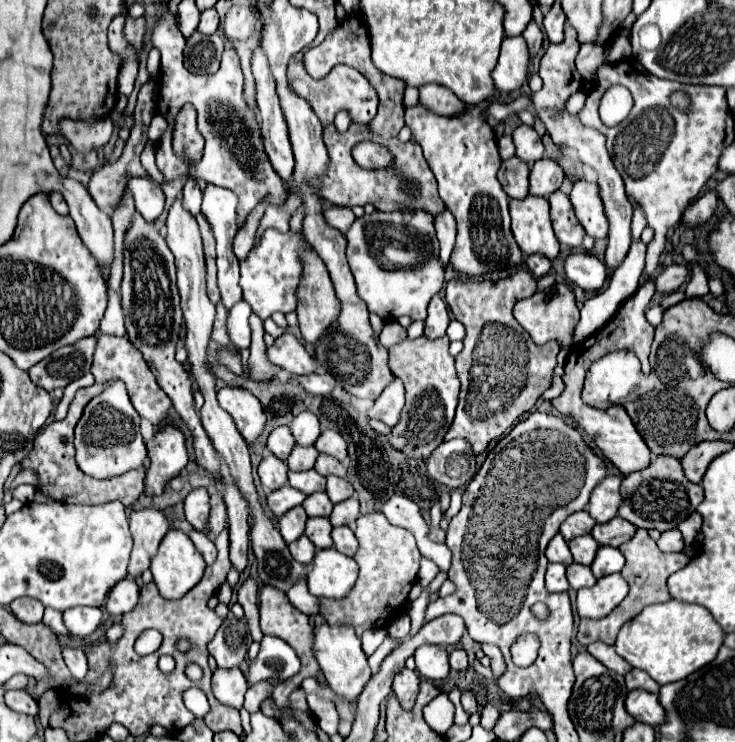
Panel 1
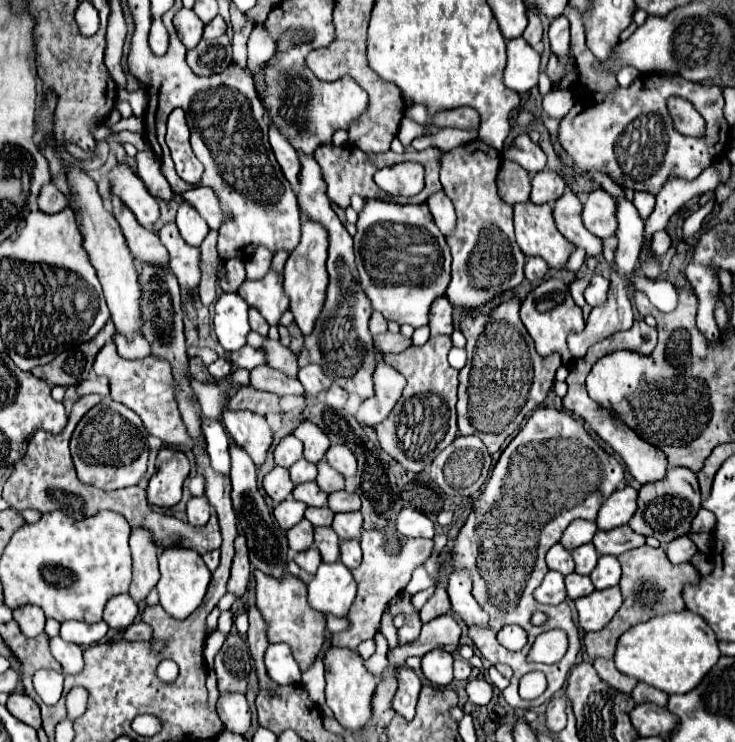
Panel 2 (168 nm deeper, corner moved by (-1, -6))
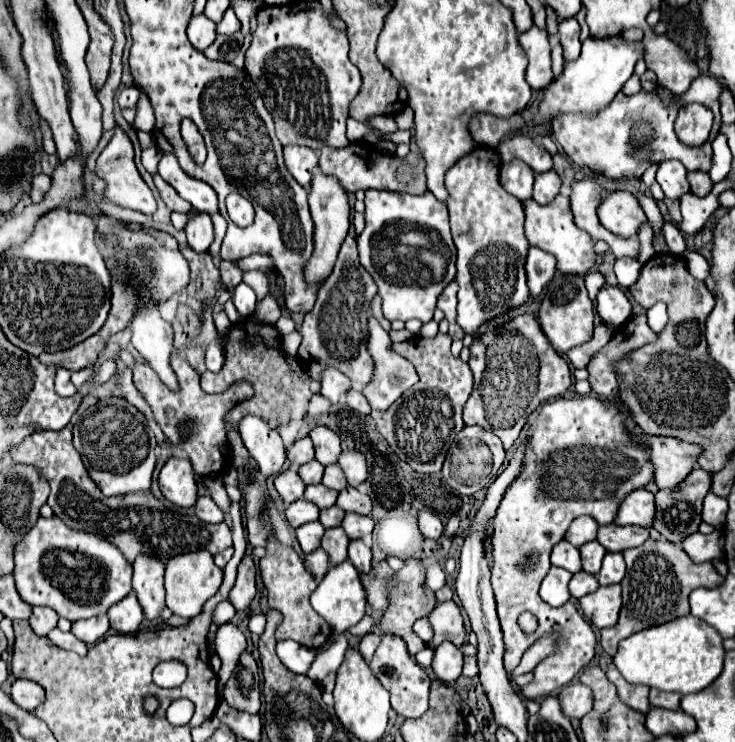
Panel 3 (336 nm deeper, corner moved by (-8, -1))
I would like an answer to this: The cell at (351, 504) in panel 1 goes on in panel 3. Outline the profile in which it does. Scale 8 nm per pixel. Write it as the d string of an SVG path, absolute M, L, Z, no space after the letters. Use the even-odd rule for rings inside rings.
M346 513L342 527L350 539L362 539L364 535L370 535L374 529L374 521L368 515L358 515L358 513Z

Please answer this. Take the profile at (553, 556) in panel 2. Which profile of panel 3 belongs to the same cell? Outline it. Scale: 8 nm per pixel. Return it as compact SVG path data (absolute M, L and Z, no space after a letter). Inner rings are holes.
M562 539L558 545L554 545L552 549L552 565L562 567L570 573L578 573L580 567L580 553L574 545L570 545L566 539Z

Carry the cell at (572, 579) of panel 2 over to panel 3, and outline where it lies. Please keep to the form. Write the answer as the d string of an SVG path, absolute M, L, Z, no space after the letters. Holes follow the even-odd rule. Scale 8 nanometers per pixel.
M578 571L576 575L572 575L572 581L570 581L570 595L574 599L580 599L588 593L594 593L596 589L600 587L598 579L586 571Z

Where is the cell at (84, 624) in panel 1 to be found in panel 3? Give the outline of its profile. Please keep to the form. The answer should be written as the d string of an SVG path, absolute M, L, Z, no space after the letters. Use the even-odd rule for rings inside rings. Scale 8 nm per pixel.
M106 615L92 617L92 619L80 619L80 621L72 623L72 633L80 641L84 641L86 645L98 643L106 635L108 629L110 629L110 625L108 625L108 617Z

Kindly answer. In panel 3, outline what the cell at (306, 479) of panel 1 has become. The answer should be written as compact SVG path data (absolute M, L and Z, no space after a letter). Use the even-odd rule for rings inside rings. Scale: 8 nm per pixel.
M318 483L318 485L308 485L306 491L304 491L304 499L316 503L320 509L326 509L326 507L332 507L336 503L336 497L338 493L328 489L326 485Z

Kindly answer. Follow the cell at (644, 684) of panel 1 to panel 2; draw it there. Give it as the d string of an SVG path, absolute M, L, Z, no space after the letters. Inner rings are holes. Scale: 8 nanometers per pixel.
M639 682L637 686L635 686L635 690L633 690L633 700L635 700L635 704L643 704L643 702L653 702L653 704L657 704L657 706L665 706L667 704L667 694L665 692L661 692L661 690L657 690L657 688L653 688L653 686L647 686L647 684L643 684L643 682Z

